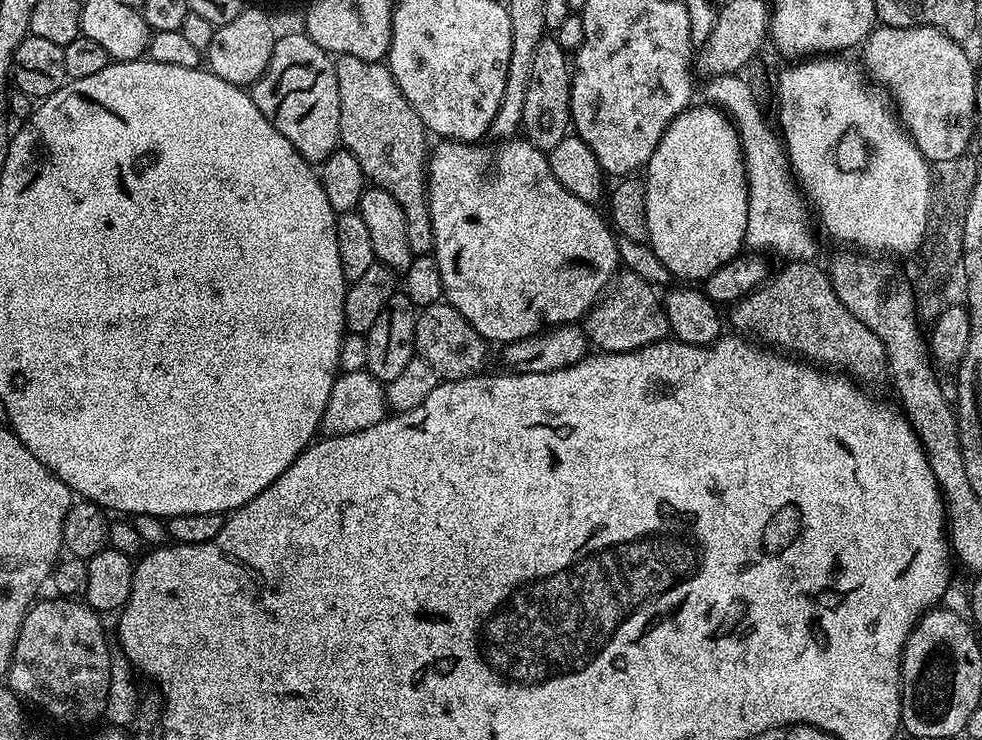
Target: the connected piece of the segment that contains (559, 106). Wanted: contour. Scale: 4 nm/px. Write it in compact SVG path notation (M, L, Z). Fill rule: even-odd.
M546 38L538 42L538 50L534 50L534 70L530 74L530 87L526 90L526 102L522 106L522 132L535 148L545 153L554 150L562 138L570 134L572 128L572 78L573 69L568 69L570 56L556 38Z

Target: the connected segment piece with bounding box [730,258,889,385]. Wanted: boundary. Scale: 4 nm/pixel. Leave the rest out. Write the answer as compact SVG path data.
M805 258L785 263L781 272L773 271L759 288L735 301L730 308L732 324L737 328L733 329L745 337L759 338L781 353L795 353L813 365L839 370L865 385L883 376L885 379L889 369L882 338L842 306L831 275L812 262Z

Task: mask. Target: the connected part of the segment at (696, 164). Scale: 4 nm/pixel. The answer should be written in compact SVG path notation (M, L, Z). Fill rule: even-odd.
M693 106L686 109L662 134L646 169L647 243L664 263L668 272L681 276L684 282L703 282L731 260L737 259L744 248L748 183L744 160L740 157L738 134L725 112L715 106Z

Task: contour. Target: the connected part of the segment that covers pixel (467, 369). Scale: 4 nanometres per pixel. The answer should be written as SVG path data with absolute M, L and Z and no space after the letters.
M441 302L419 309L416 318L416 356L430 362L434 374L438 374L441 381L481 375L487 369L484 367L488 364L488 348L490 349L489 341L484 340L482 334L478 334L478 330L474 330L474 326L470 326L470 322L466 322L466 318L462 318L462 314L458 314L452 304Z

